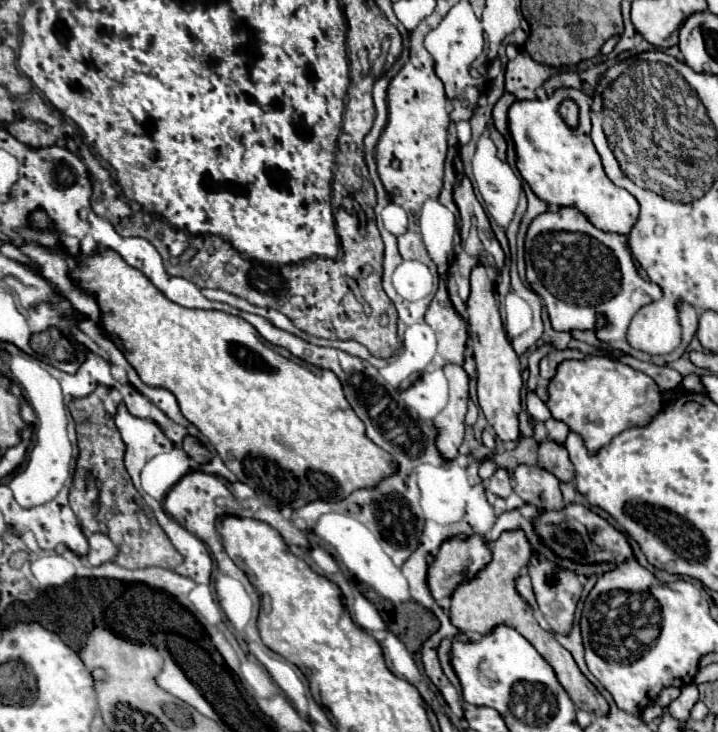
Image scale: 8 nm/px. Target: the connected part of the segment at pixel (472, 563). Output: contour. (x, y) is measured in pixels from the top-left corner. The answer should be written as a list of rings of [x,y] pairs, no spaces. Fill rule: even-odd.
[[[471,534],[467,538],[459,538],[459,536],[451,536],[447,538],[439,552],[433,556],[433,562],[429,564],[429,592],[433,596],[433,600],[441,600],[441,598],[449,598],[451,592],[455,590],[455,586],[459,586],[461,582],[473,578],[491,558],[491,548],[489,544],[483,540],[481,534]]]

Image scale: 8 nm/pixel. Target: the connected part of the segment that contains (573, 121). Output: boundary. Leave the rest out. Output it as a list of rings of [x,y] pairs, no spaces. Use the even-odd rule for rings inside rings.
[[[567,98],[567,100],[563,100],[559,104],[559,114],[561,114],[561,118],[565,120],[565,124],[569,128],[577,128],[579,126],[579,108],[571,98]]]

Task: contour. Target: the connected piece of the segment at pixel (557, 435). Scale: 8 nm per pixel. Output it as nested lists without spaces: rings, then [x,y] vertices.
[[[549,418],[549,420],[545,422],[545,426],[547,426],[547,430],[549,430],[549,438],[563,444],[563,440],[565,440],[567,434],[569,434],[569,426],[567,426],[565,422],[553,420],[553,418]]]

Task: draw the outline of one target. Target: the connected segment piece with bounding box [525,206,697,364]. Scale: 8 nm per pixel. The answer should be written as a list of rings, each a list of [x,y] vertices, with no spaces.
[[[557,208],[543,212],[529,224],[525,238],[525,264],[527,264],[527,282],[541,296],[547,306],[553,330],[595,330],[595,316],[601,312],[607,318],[607,326],[595,330],[601,342],[607,342],[611,348],[623,350],[639,360],[669,364],[677,360],[689,346],[691,338],[697,332],[697,312],[693,306],[681,308],[681,326],[683,340],[681,346],[665,356],[651,356],[639,350],[633,350],[627,344],[627,326],[631,318],[645,304],[651,304],[661,298],[661,288],[653,282],[643,280],[639,274],[633,256],[627,246],[627,236],[611,234],[595,228],[591,220],[577,212],[577,208]]]

